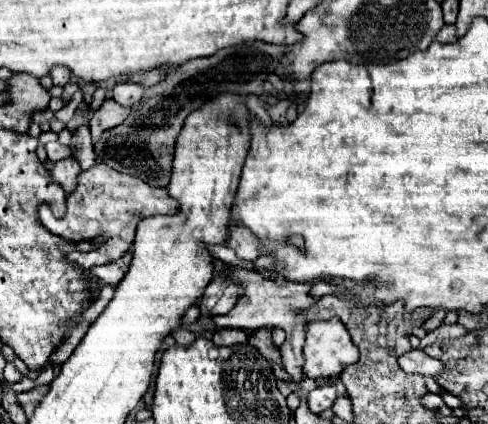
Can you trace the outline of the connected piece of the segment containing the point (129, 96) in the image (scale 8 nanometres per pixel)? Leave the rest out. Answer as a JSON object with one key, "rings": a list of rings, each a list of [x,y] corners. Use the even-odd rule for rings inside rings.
{"rings":[[[117,84],[113,88],[113,100],[121,106],[133,106],[141,100],[143,96],[143,88],[139,84]]]}

